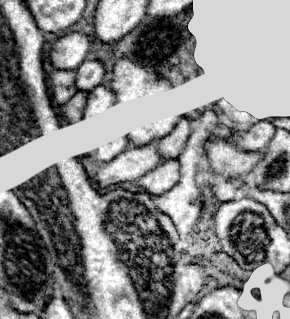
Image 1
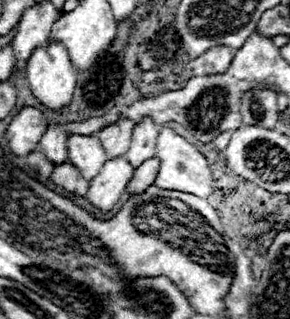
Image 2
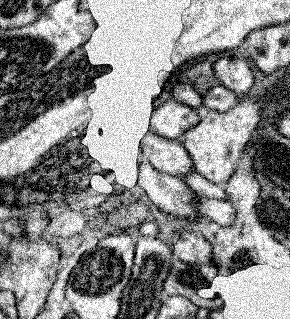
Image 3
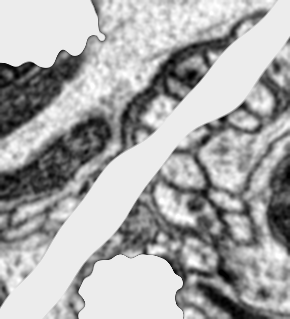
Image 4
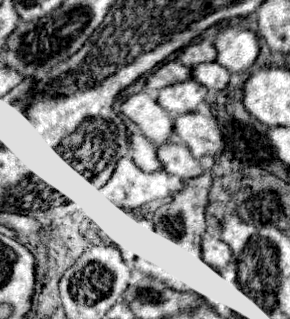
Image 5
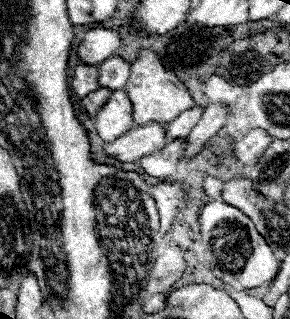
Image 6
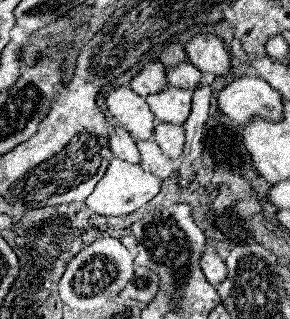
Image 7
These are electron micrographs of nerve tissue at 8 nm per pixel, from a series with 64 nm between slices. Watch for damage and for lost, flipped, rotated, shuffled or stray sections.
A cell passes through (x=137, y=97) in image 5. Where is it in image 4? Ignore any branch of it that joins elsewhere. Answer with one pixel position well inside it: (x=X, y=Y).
(x=179, y=168)

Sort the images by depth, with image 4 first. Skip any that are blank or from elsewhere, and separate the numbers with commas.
4, 3, 6, 1, 5, 2, 7

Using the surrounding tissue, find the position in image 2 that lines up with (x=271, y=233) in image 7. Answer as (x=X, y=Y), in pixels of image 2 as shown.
(x=166, y=15)

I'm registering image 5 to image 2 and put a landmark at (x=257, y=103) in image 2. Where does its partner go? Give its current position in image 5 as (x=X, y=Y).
(x=143, y=299)

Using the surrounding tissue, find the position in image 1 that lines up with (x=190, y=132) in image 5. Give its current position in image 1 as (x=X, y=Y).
(x=143, y=135)

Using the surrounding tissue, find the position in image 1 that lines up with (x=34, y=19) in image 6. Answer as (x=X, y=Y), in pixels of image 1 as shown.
(x=7, y=33)

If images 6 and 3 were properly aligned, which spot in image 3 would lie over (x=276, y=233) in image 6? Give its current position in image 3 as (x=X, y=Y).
(x=128, y=309)

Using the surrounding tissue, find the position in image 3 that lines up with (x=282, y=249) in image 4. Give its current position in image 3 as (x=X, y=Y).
(x=267, y=233)

